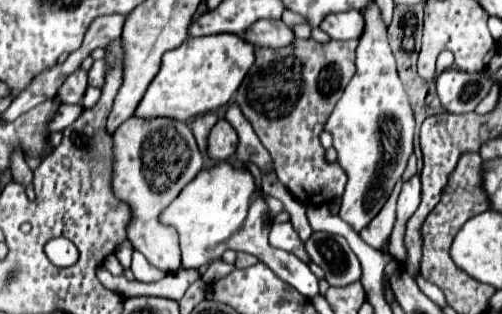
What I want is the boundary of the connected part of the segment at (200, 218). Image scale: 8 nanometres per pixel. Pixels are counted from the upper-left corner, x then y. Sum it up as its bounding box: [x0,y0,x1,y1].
[161,160,319,298]

